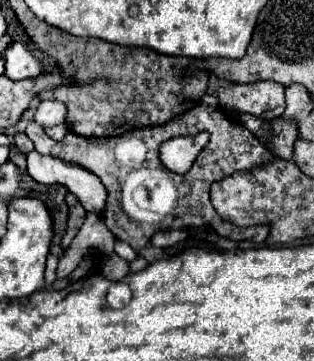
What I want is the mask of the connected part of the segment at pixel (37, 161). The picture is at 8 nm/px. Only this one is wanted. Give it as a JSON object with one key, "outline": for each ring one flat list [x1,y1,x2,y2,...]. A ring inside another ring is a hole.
{"outline":[[35,150,29,152,27,164,29,164,29,176,35,182,47,184,47,186,61,184,67,188,69,194,73,194,79,200,79,204,87,212,95,212,95,214,103,212,105,186,95,174,79,166,71,166,69,162,63,162,59,158,39,154]]}

